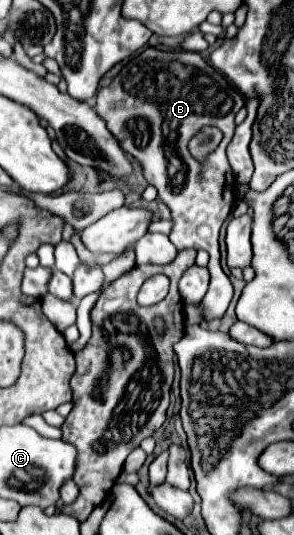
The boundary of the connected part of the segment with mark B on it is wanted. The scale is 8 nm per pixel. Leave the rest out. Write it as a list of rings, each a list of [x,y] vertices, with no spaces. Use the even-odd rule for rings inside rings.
[[[149,47],[141,55],[133,57],[119,71],[119,75],[111,81],[109,87],[97,91],[97,103],[95,103],[97,115],[107,123],[107,129],[115,135],[121,149],[141,165],[143,177],[147,179],[147,183],[157,189],[159,199],[171,209],[173,229],[169,233],[169,241],[179,249],[187,249],[187,247],[205,249],[211,257],[209,259],[211,285],[209,285],[207,295],[203,297],[207,319],[223,317],[223,313],[227,311],[229,301],[233,297],[233,285],[219,263],[219,229],[221,229],[223,221],[227,219],[227,215],[231,213],[235,203],[236,180],[227,159],[226,149],[235,133],[233,119],[243,105],[245,105],[243,95],[219,71],[215,71],[199,53],[159,51],[153,47]],[[203,125],[215,125],[225,135],[219,149],[207,157],[207,167],[199,167],[199,163],[187,153],[189,139]]]

